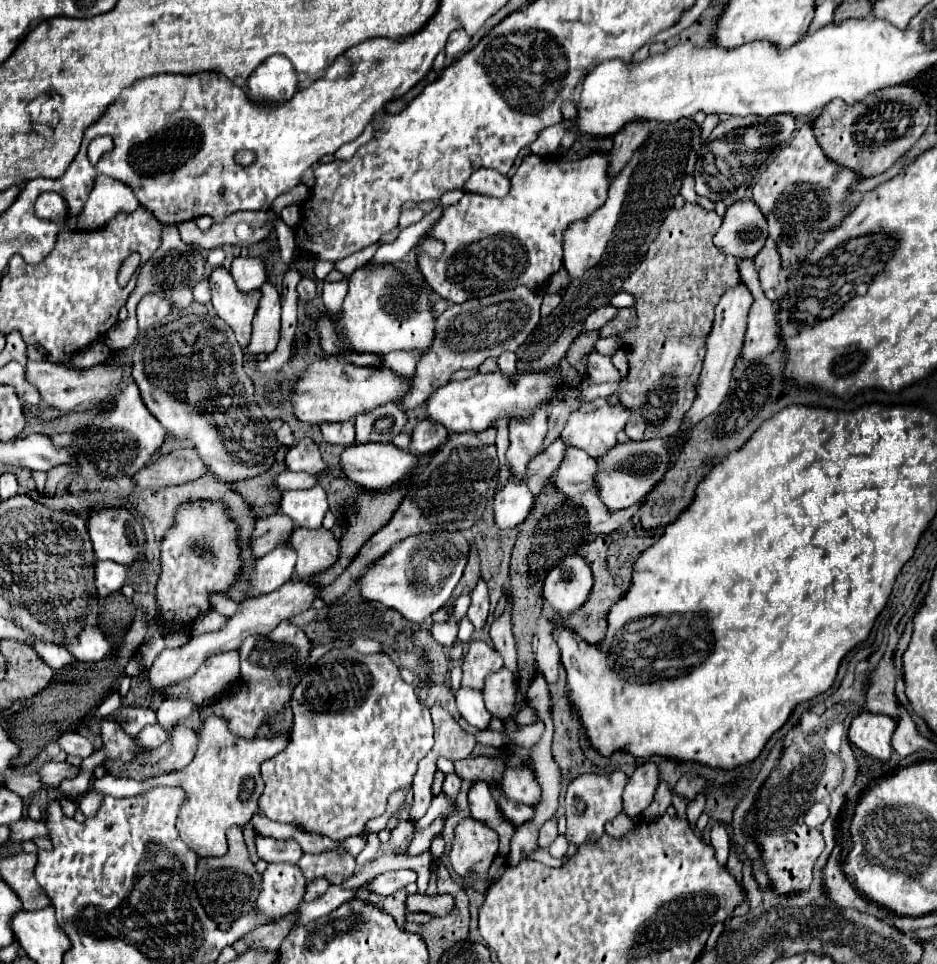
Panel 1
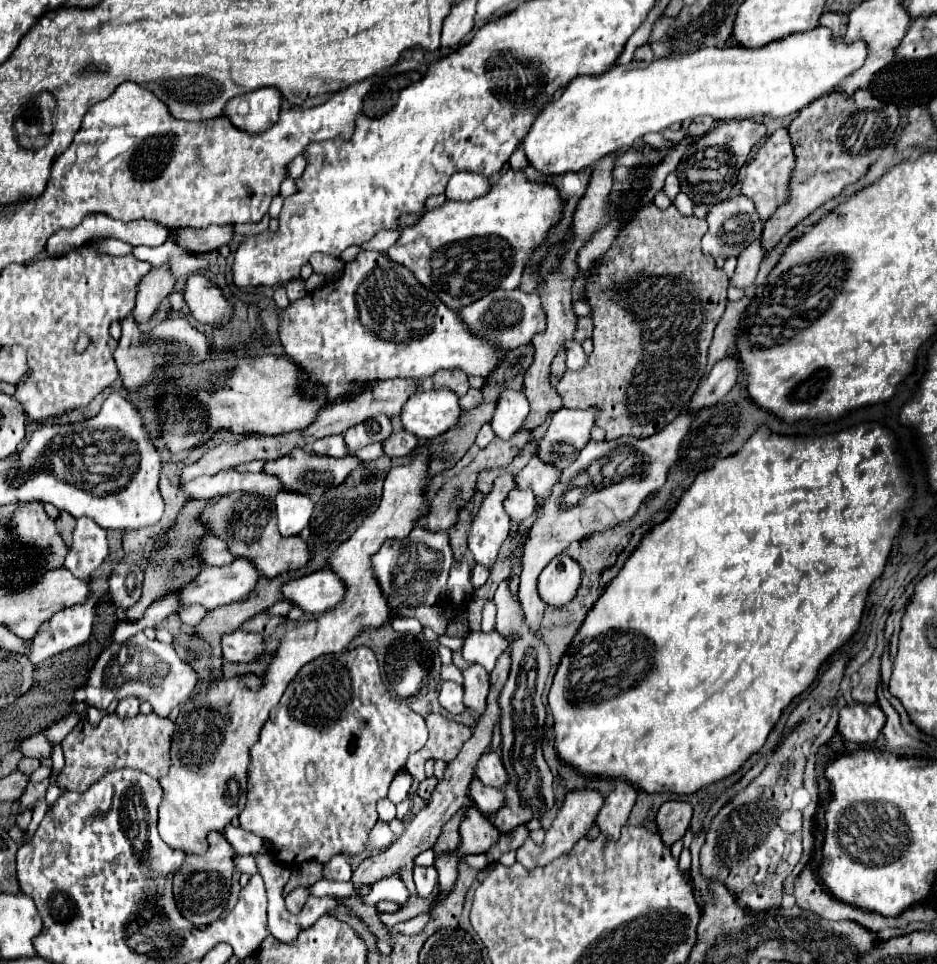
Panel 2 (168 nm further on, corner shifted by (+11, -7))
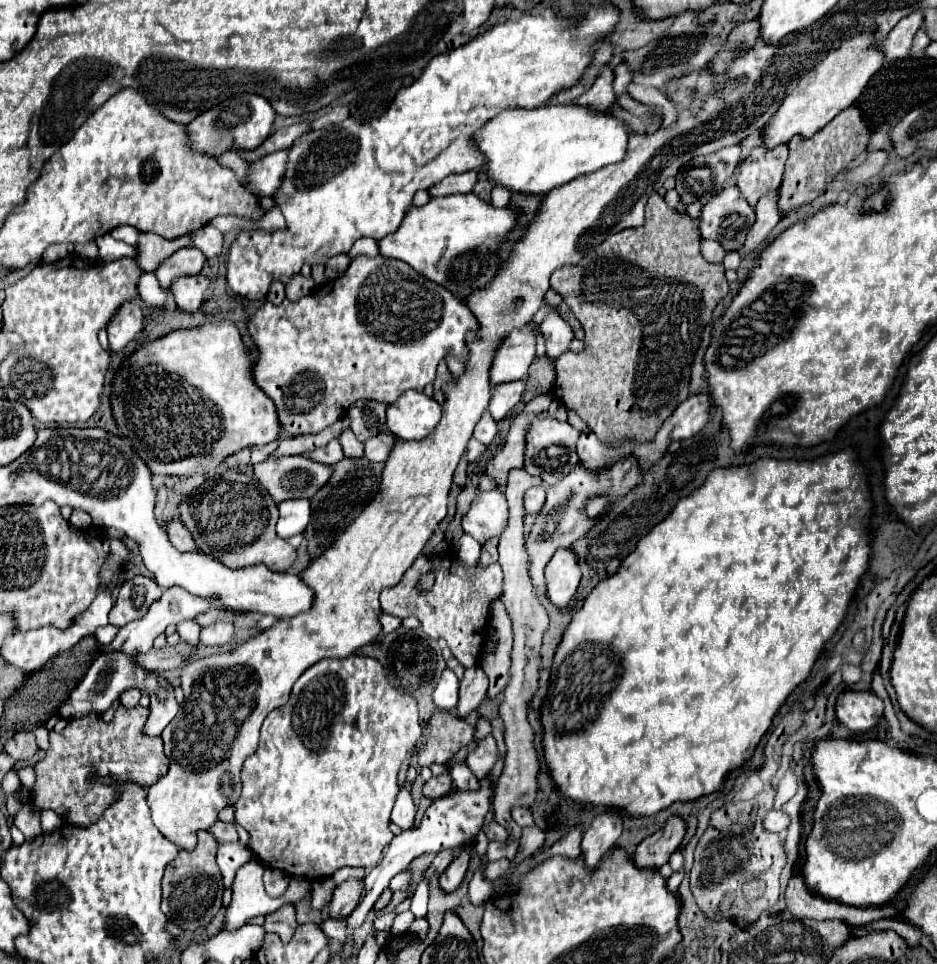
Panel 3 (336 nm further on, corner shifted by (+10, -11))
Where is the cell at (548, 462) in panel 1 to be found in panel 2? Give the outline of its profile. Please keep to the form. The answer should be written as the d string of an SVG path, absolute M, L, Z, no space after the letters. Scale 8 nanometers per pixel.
M505 473L493 481L493 489L485 495L479 511L473 517L469 531L469 551L481 565L493 565L501 543L509 535L509 515L505 513L503 501L515 487L513 475Z

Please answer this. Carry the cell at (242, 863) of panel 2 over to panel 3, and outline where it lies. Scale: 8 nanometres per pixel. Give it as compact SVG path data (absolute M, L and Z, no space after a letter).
M228 843L220 845L218 849L218 867L224 873L224 887L231 887L236 871L242 867L242 863L248 861L246 849L238 843Z

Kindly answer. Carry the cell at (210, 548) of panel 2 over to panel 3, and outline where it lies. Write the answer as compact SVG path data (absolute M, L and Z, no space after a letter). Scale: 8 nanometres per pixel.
M174 521L170 527L168 527L168 537L170 537L170 543L178 549L178 551L200 551L192 533L180 523L180 521Z

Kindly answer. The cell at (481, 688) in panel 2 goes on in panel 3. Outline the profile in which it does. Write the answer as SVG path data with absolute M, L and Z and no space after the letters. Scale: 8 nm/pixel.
M474 665L466 669L462 681L460 681L460 701L458 701L458 713L460 717L470 715L478 709L478 705L486 699L488 693L488 677L482 671L480 665Z

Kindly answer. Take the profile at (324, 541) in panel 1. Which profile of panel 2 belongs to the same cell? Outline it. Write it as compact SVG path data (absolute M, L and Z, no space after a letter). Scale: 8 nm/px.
M227 493L219 499L213 499L201 513L199 521L209 529L209 533L221 537L233 557L249 559L265 577L277 577L283 571L299 569L309 561L307 543L301 537L283 537L277 531L275 511L273 511L273 497L269 495L253 495L253 493Z

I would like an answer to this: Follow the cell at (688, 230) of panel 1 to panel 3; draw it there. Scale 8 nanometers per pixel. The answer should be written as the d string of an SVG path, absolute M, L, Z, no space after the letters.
M654 193L646 203L646 221L642 227L610 235L594 251L588 251L582 263L560 267L550 279L552 289L564 297L582 323L586 331L584 341L588 343L584 353L566 353L556 361L554 395L608 447L624 445L626 441L654 441L662 423L690 395L690 369L702 343L702 331L712 323L716 305L728 295L724 267L704 259L700 239L698 219L670 209Z

